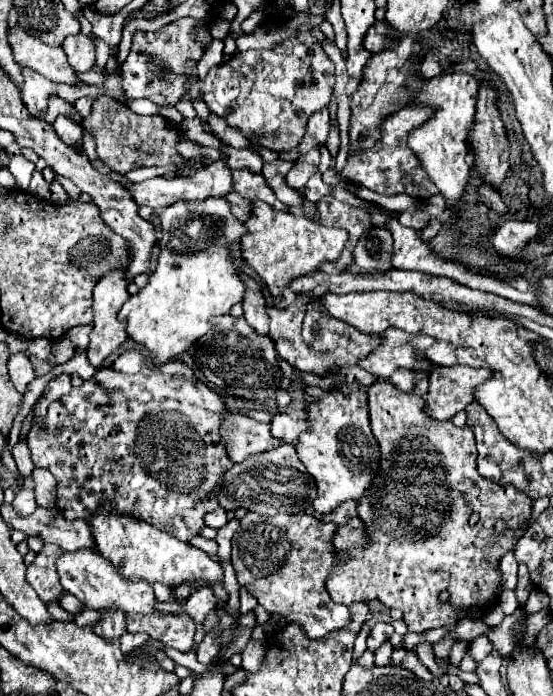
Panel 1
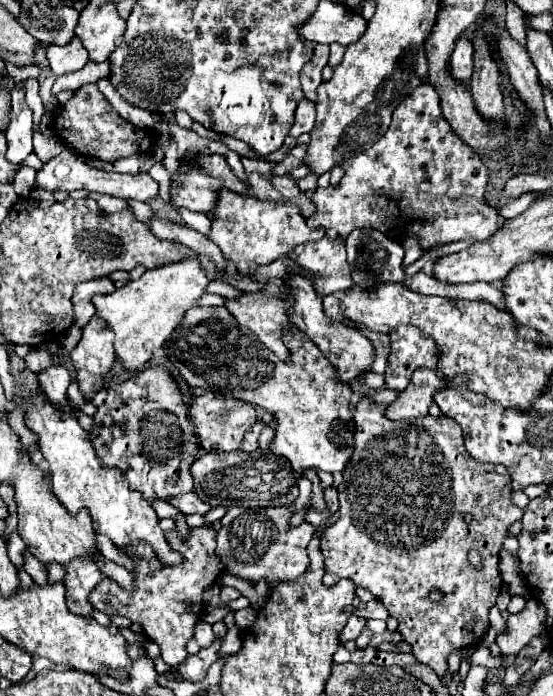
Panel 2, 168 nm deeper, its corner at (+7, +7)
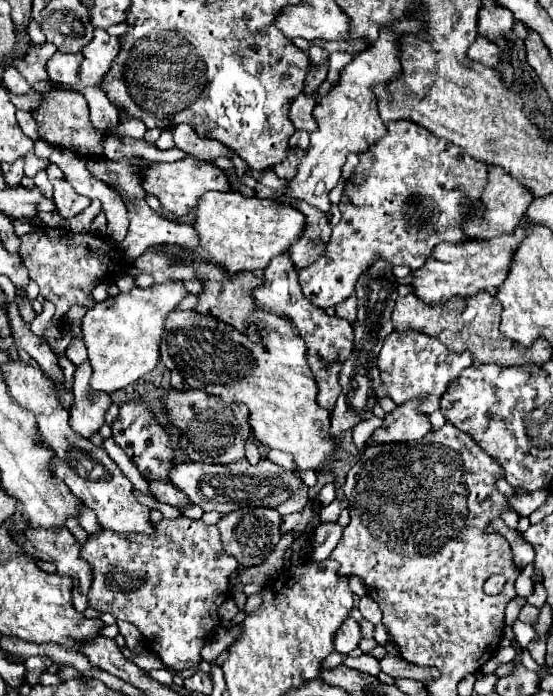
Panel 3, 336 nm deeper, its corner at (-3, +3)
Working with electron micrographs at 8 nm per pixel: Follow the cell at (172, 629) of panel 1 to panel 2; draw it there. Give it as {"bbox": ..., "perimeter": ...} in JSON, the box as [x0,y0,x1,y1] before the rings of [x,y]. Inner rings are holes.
{"bbox":[90,524,224,666],"perimeter":[[[210,524],[202,528],[194,528],[190,540],[182,540],[176,532],[166,532],[166,538],[170,538],[170,544],[174,550],[178,550],[184,556],[184,562],[178,566],[164,566],[158,562],[156,554],[148,544],[138,546],[138,554],[142,556],[140,562],[136,562],[136,590],[126,592],[122,590],[114,580],[102,580],[96,590],[90,594],[90,602],[96,610],[104,614],[120,614],[130,618],[132,622],[138,622],[144,630],[144,634],[160,646],[162,660],[168,666],[178,666],[188,656],[186,642],[194,636],[194,624],[198,622],[198,606],[203,604],[202,594],[206,586],[212,586],[216,578],[222,574],[224,566],[220,558],[214,554],[216,548],[216,534]]]}

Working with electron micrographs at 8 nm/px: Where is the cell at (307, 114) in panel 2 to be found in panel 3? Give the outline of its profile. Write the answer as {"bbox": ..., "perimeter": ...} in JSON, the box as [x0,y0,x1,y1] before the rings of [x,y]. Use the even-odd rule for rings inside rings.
{"bbox":[290,94,318,132],"perimeter":[[[300,94],[298,98],[290,100],[290,122],[296,126],[296,128],[302,128],[302,130],[308,130],[308,132],[314,132],[318,126],[312,118],[312,108],[314,108],[314,98],[306,96],[306,94]]]}

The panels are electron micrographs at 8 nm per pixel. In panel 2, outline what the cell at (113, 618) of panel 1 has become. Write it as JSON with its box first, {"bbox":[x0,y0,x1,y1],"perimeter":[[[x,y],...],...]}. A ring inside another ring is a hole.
{"bbox":[64,560,104,616],"perimeter":[[[74,560],[64,566],[64,586],[66,586],[66,600],[68,608],[74,614],[90,616],[92,614],[92,602],[88,602],[88,594],[96,588],[96,584],[104,578],[104,574],[98,570],[96,564]]]}

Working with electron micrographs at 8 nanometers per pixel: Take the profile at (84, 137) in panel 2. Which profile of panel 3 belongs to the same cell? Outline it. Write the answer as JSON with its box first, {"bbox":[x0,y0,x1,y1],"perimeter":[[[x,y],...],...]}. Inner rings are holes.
{"bbox":[32,88,102,158],"perimeter":[[[52,88],[42,94],[42,104],[40,108],[32,110],[32,118],[38,124],[38,138],[60,148],[68,148],[84,158],[100,158],[102,156],[102,132],[94,130],[90,118],[88,118],[88,102],[82,94],[62,90],[62,88]]]}

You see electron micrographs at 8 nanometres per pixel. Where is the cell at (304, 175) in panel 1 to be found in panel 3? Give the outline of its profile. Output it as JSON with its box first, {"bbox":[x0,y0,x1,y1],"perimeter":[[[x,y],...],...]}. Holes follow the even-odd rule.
{"bbox":[274,154,298,180],"perimeter":[[[290,154],[286,160],[282,160],[278,166],[274,166],[274,172],[276,172],[280,178],[292,180],[294,174],[296,174],[296,164],[298,164],[298,156]]]}

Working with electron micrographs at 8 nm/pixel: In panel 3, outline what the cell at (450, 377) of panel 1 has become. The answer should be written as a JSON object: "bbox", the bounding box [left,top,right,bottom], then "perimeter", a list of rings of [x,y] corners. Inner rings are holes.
{"bbox":[370,400,430,444],"perimeter":[[[410,400],[398,406],[392,414],[386,414],[380,428],[374,430],[370,444],[398,444],[414,442],[430,432],[430,420],[418,412],[418,400]]]}

